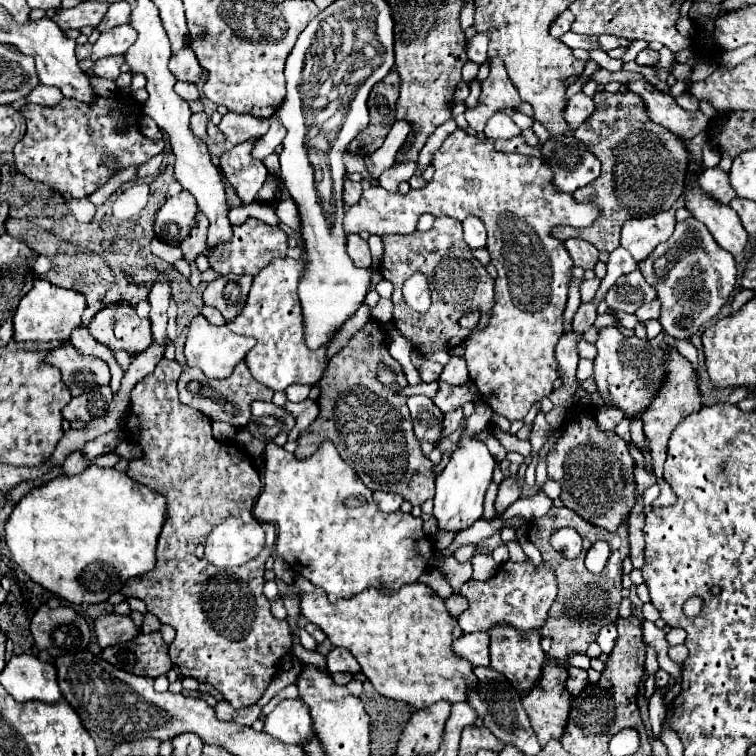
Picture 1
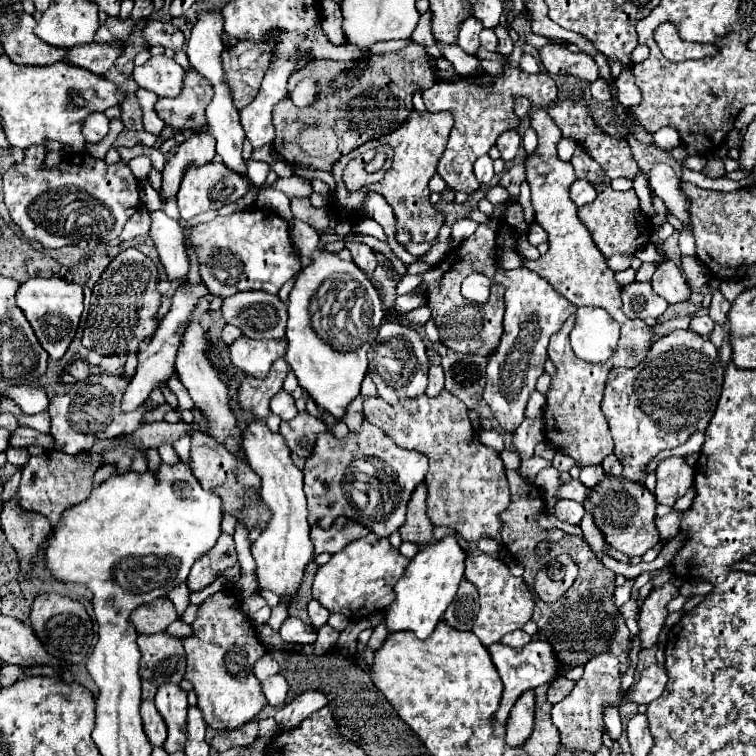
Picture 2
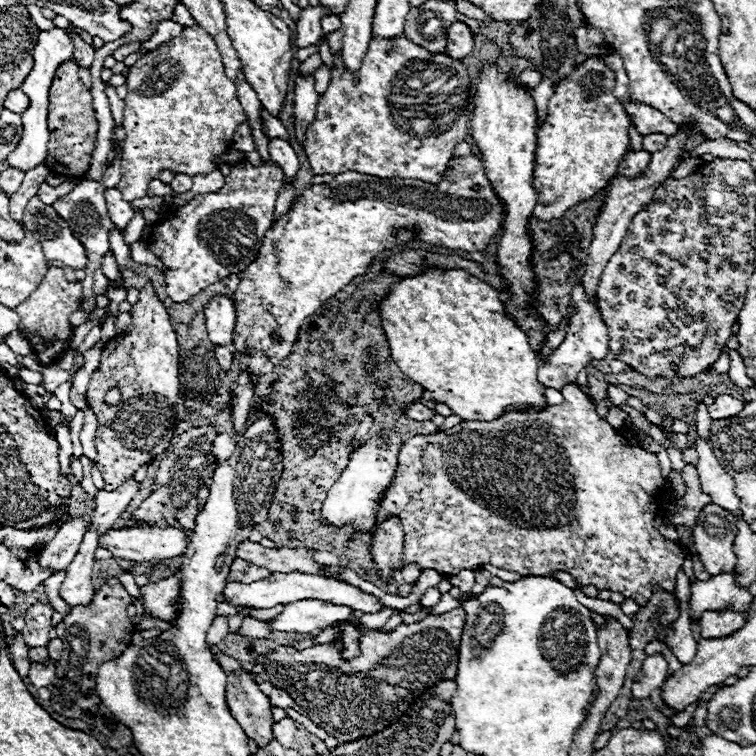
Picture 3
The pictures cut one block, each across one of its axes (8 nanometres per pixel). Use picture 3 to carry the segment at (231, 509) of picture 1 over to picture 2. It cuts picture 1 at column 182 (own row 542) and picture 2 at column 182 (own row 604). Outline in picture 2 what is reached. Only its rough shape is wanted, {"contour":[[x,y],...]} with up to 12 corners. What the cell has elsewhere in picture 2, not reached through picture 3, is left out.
{"contour":[[222,590],[182,638],[184,678],[206,724],[244,726],[266,706],[266,654]]}

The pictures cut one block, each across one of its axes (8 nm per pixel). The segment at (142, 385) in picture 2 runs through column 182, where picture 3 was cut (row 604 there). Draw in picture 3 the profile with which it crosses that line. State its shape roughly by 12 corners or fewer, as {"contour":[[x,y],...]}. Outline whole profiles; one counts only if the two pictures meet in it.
{"contour":[[298,600],[268,620],[270,630],[308,634],[350,620],[354,610]]}

